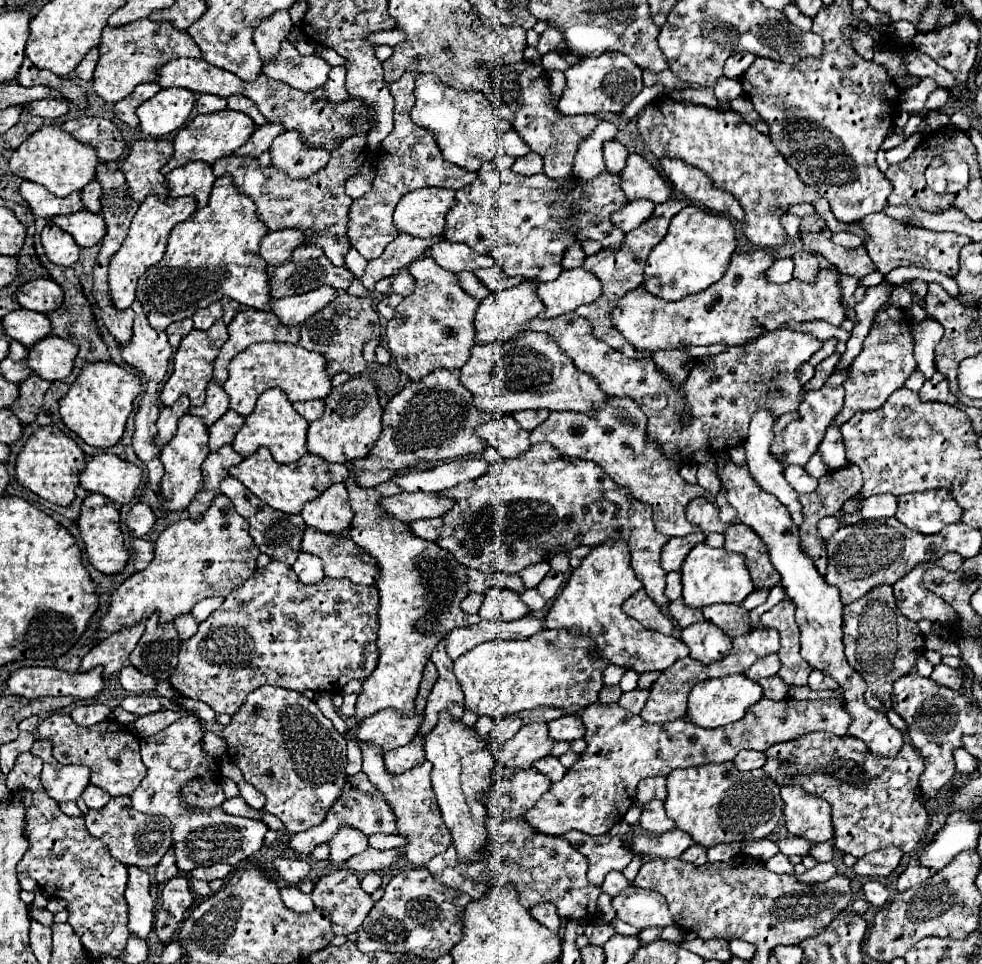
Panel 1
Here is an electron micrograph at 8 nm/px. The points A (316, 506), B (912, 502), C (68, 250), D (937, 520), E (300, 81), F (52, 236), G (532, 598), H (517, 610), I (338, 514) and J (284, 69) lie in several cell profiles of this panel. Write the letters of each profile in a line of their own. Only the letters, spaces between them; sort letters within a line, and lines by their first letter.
A I
B D
C F
E J
G
H

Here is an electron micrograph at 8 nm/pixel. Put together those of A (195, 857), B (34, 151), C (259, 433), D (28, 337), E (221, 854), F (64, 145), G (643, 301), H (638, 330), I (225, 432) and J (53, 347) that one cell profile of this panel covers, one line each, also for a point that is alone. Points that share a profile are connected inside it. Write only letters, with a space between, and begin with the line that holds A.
A E
B F
C
D
G H
I
J

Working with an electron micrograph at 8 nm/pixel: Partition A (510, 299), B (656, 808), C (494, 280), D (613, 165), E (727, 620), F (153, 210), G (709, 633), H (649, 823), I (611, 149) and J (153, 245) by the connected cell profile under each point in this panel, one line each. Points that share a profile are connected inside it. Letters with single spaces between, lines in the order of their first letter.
A
B H
C
D I
E
F J
G

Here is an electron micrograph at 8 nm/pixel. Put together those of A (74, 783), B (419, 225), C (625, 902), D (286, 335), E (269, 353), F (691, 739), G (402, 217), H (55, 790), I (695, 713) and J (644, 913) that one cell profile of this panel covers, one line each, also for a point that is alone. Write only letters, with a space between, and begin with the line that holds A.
A H
B G
C J
D
E
F
I

